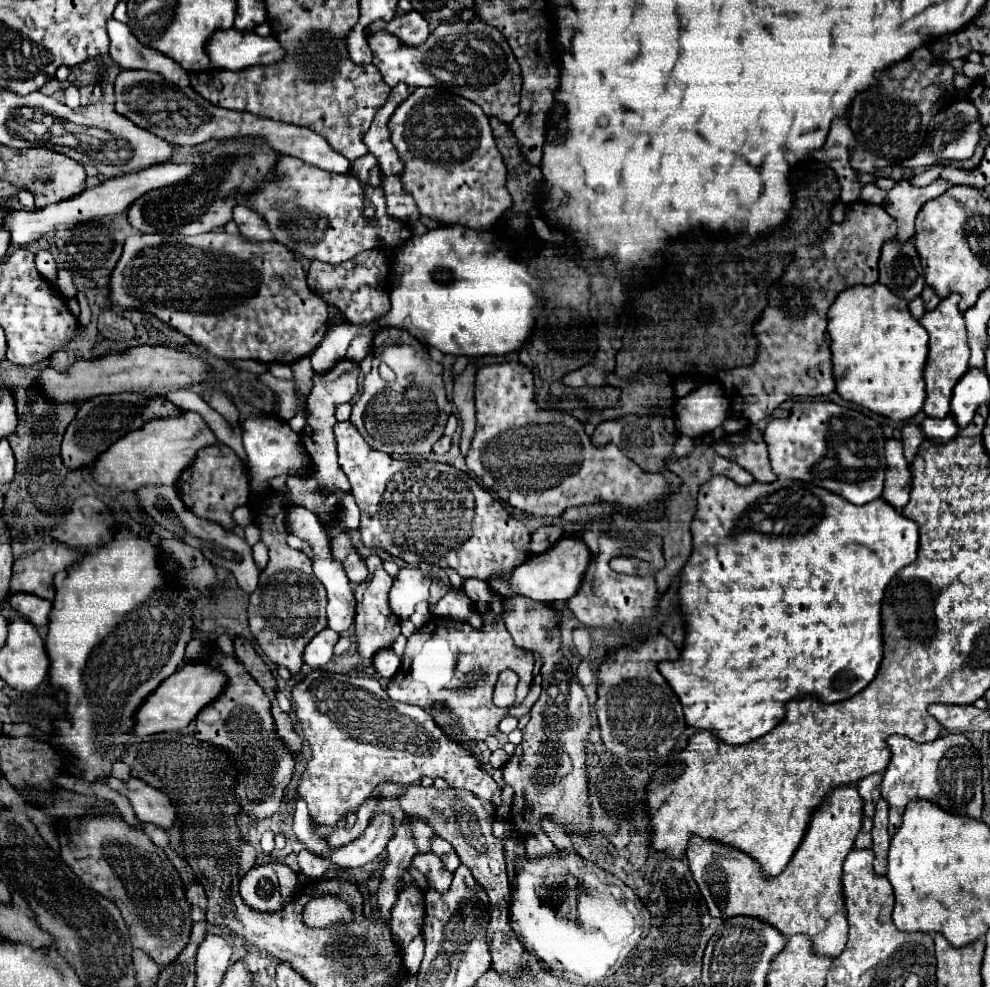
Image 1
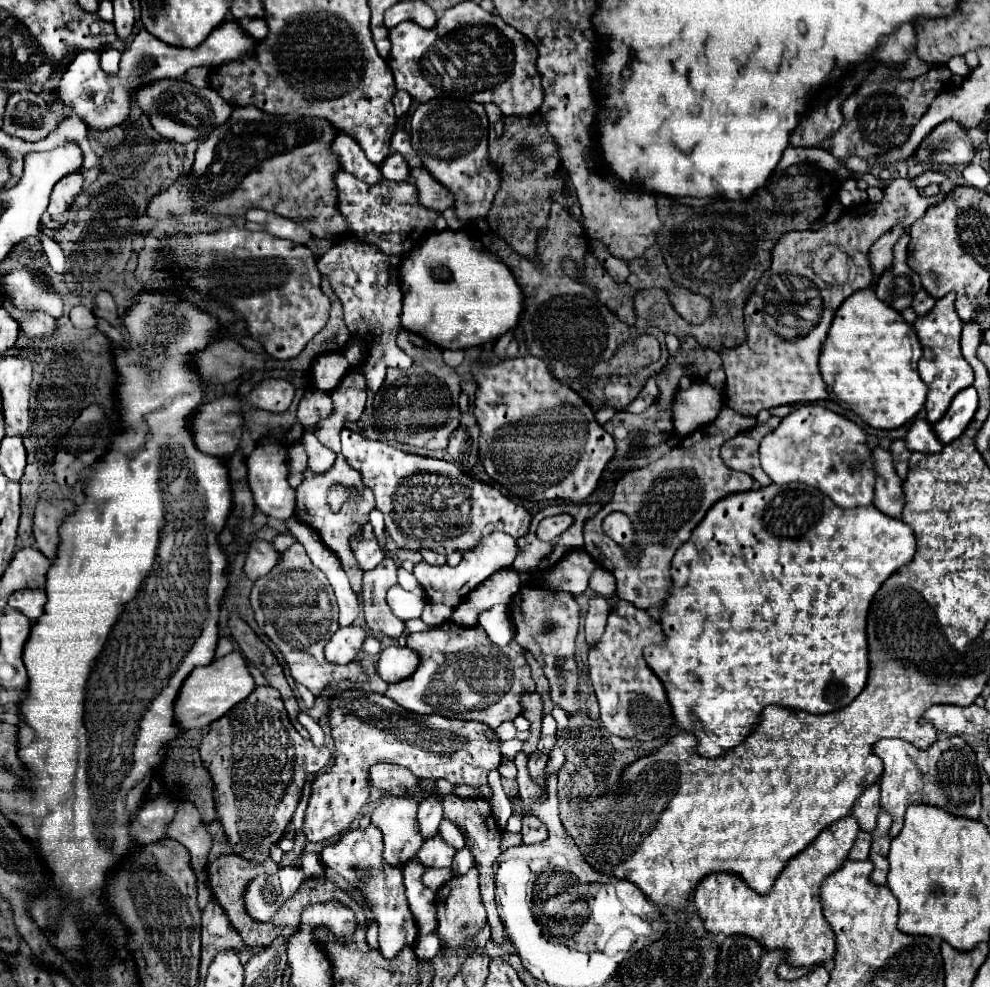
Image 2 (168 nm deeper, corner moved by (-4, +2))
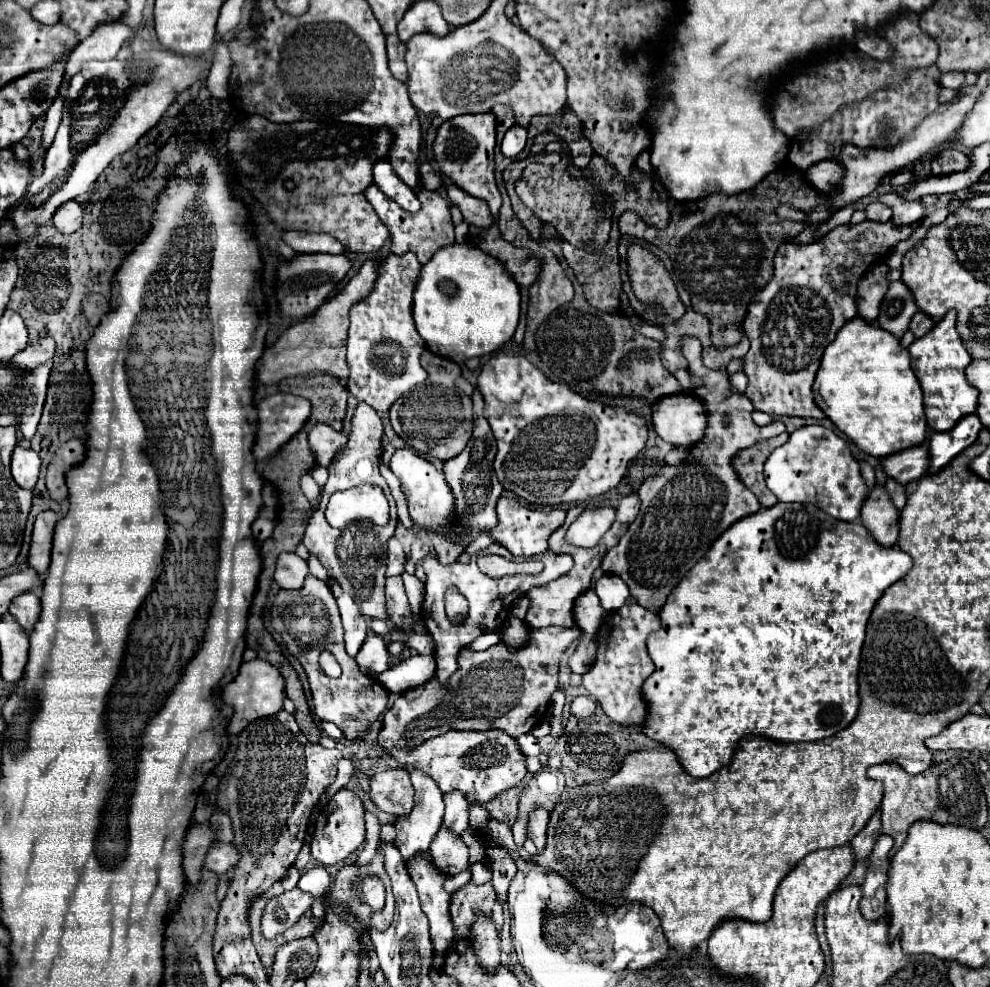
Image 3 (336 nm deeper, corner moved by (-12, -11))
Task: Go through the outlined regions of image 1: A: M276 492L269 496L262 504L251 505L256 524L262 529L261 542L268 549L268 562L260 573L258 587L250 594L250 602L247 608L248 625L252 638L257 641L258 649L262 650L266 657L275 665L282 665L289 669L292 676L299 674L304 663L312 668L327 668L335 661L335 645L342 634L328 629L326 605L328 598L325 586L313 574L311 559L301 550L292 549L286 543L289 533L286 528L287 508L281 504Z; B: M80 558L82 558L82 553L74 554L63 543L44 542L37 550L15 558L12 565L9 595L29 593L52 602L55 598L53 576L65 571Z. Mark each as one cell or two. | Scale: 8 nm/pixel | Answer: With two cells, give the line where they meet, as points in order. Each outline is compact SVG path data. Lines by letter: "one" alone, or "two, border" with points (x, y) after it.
A: two, border (327, 628), (320, 630), (306, 644), (302, 655), (304, 662)
B: one

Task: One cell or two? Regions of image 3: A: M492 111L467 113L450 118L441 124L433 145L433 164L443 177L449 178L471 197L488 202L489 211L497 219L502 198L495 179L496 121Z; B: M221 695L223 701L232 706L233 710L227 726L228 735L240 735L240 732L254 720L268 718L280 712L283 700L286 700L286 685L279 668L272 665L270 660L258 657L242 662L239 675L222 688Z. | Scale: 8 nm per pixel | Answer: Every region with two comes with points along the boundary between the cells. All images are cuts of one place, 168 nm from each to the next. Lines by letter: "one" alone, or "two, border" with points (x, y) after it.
A: one
B: one

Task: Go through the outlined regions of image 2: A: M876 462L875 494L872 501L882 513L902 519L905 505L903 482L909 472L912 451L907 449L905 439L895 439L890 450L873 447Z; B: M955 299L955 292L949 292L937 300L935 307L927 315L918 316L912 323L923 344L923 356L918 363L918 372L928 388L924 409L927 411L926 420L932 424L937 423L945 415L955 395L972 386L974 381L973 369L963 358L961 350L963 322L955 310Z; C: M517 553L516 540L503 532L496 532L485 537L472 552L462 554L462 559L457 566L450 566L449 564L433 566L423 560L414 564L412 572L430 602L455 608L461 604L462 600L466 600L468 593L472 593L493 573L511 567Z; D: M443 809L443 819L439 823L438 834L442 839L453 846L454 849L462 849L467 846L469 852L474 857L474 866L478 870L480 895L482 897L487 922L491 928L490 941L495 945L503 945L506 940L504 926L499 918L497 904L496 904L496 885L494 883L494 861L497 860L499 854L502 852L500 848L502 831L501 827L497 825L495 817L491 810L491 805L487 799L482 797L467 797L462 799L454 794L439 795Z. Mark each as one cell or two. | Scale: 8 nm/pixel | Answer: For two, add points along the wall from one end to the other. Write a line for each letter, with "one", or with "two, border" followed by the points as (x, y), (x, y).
A: two, border (890, 450), (894, 460), (894, 468), (903, 480)
B: one
C: one
D: two, border (443, 817), (448, 818), (460, 830), (466, 845)

